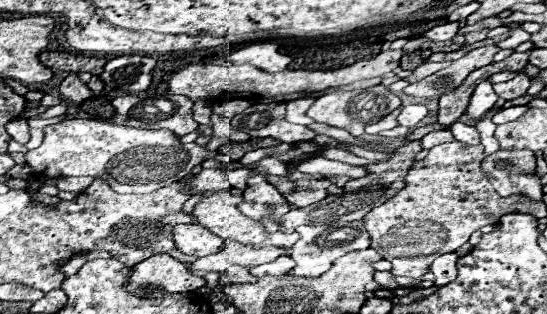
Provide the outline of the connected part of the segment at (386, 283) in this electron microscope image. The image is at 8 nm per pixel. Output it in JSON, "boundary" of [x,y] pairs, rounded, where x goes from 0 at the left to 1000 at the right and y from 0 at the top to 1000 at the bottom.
{"boundary":[[[687,863],[684,873],[684,889],[689,892],[700,917],[711,917],[711,924],[729,917],[729,904],[722,898],[722,879],[718,879],[713,863]]]}

